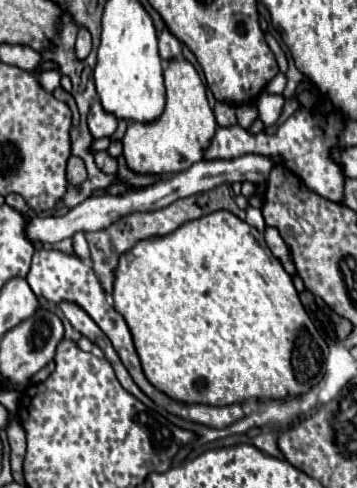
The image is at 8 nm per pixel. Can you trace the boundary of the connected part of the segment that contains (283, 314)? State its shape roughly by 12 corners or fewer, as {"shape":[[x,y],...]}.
{"shape":[[230,211],[114,269],[146,379],[182,403],[300,395],[328,345]]}

